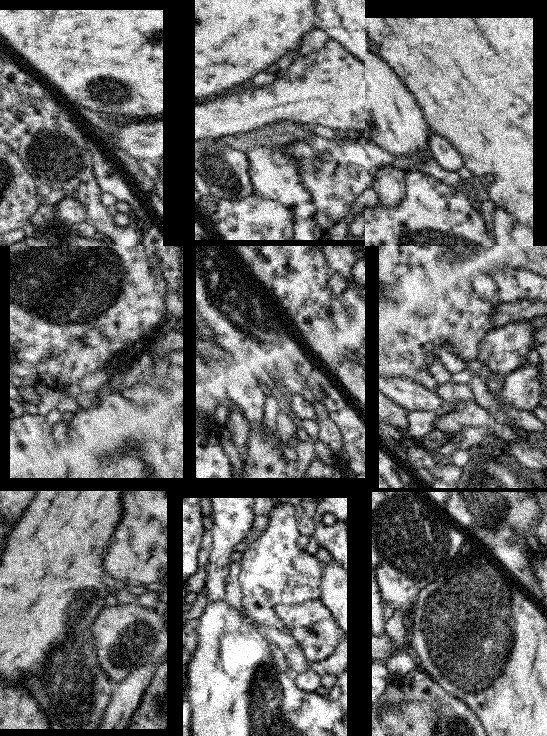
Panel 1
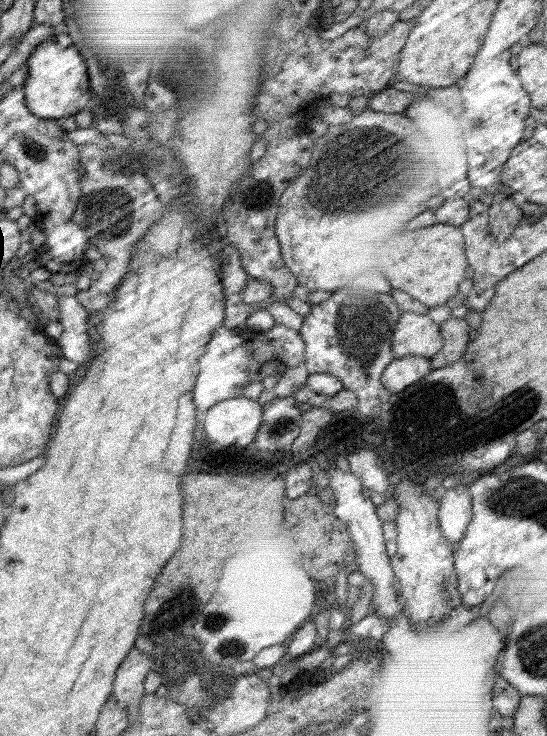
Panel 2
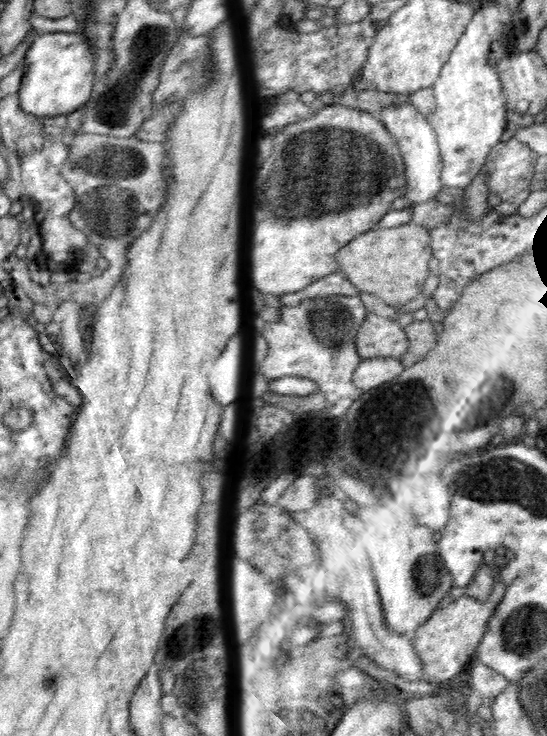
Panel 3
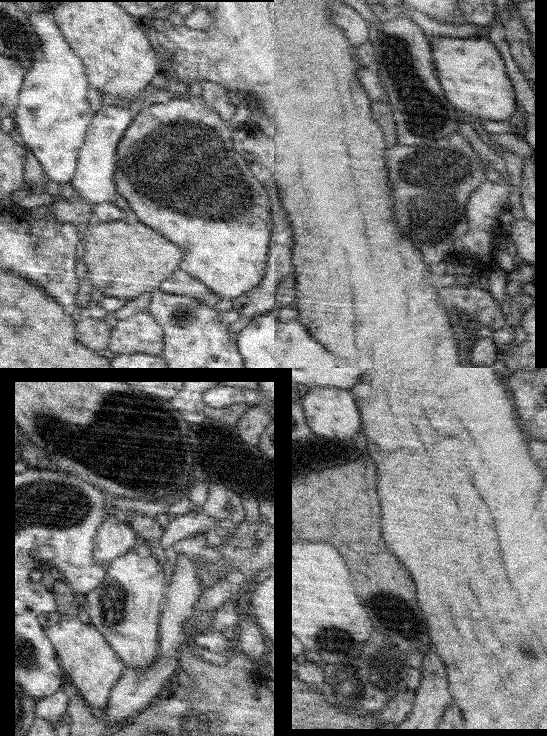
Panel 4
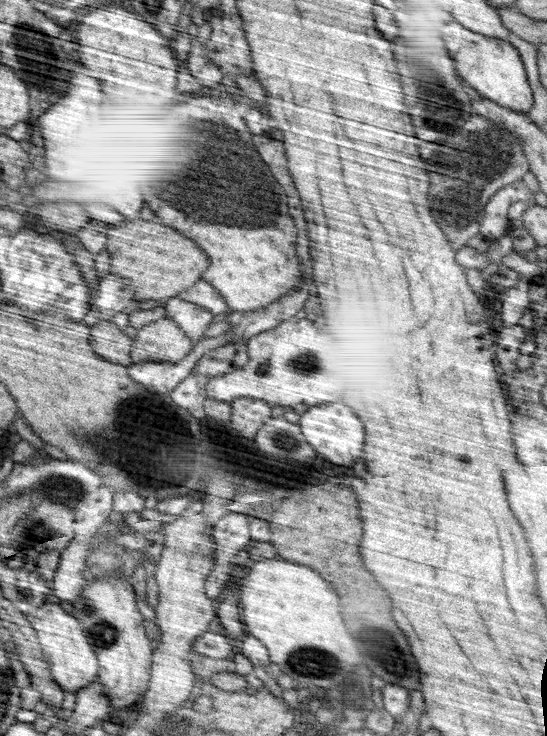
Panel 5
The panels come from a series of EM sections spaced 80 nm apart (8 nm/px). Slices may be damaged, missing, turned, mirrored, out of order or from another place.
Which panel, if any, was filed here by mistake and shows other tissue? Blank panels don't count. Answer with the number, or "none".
1

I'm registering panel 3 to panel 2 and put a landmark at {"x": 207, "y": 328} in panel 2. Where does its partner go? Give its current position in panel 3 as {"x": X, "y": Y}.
{"x": 221, "y": 326}

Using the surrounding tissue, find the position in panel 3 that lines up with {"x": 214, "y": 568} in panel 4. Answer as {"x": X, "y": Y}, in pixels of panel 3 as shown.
{"x": 309, "y": 562}

